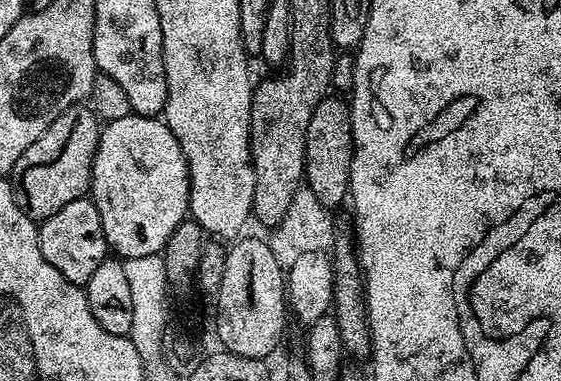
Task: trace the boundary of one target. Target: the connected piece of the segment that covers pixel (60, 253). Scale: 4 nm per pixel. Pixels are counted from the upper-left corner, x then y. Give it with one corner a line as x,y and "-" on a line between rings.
88,196
67,203
67,207
59,207
55,215
45,218
39,225
39,243
43,251
43,259
59,271
71,283
85,286
95,275
95,267
107,260
110,252
107,239
103,235
103,223
99,219
99,211

